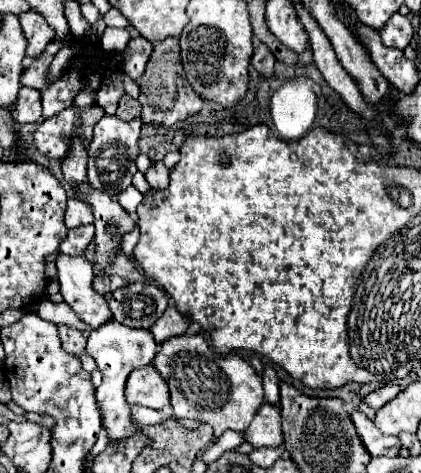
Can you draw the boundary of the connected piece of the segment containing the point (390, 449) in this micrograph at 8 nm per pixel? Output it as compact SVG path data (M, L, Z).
M360 410L350 414L350 420L360 436L362 446L368 450L370 456L398 456L398 450L402 448L400 440L396 436L388 436L378 430L378 426L366 418Z

